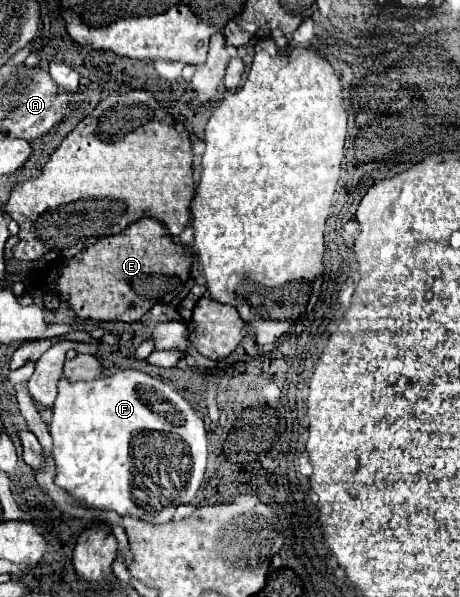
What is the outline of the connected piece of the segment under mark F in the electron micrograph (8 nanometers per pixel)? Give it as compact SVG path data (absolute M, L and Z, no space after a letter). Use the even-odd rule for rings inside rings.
M133 369L97 381L67 383L61 379L52 411L52 457L57 465L55 485L65 489L81 505L145 519L147 515L163 511L167 505L187 505L195 499L205 475L207 435L203 419L173 385ZM151 431L161 431L165 437L147 437L145 433Z

